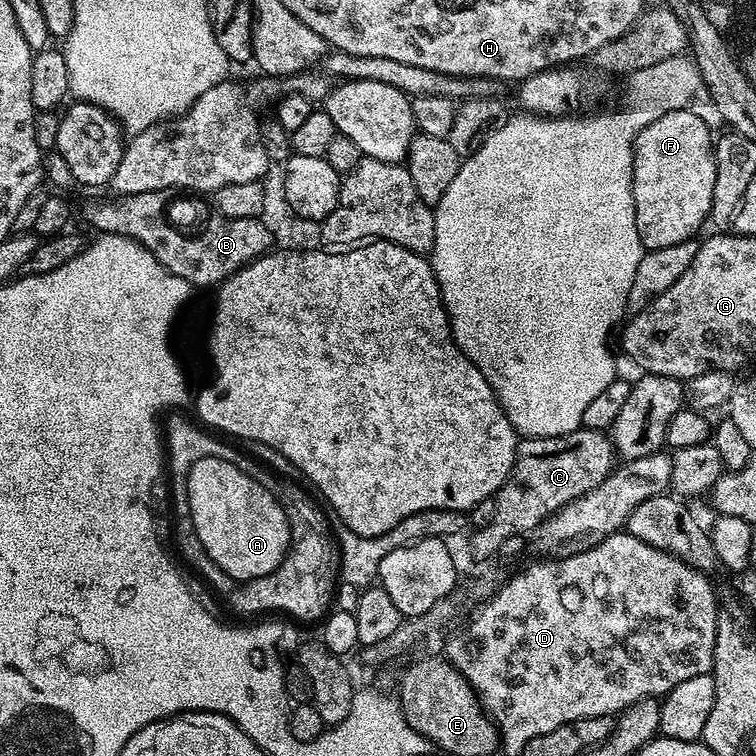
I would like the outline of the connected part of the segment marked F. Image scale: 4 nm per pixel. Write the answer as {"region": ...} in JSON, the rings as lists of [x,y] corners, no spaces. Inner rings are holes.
{"region":[[[674,110],[647,124],[632,150],[634,210],[645,249],[693,239],[712,215],[715,181],[714,132],[698,114]]]}

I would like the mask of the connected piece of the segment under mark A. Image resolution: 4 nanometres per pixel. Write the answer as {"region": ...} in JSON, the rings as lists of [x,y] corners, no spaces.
{"region":[[[198,458],[188,471],[189,517],[206,554],[237,582],[262,578],[284,561],[292,542],[284,507],[251,471],[222,458]]]}

